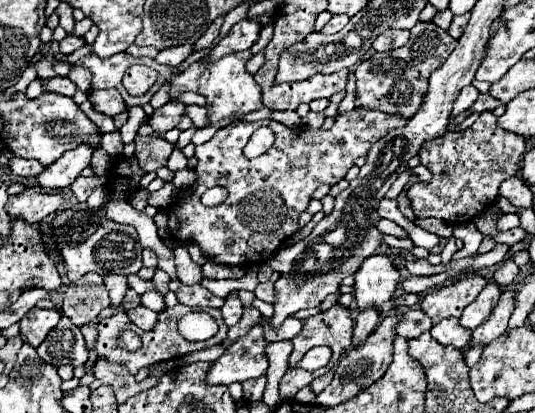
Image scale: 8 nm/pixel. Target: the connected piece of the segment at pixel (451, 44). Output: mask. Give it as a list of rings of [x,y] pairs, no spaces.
[[[417,23],[411,29],[411,37],[407,45],[395,49],[391,53],[375,53],[373,57],[361,61],[357,65],[357,107],[361,109],[377,109],[385,113],[397,113],[405,119],[411,119],[427,91],[429,75],[445,63],[449,53],[455,49],[455,39],[437,27],[435,23]]]

